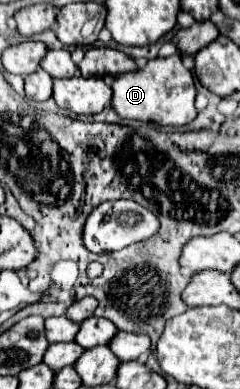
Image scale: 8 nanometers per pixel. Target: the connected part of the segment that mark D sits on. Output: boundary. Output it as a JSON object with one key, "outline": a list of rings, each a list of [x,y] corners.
{"outline":[[[175,53],[171,57],[157,57],[147,61],[143,69],[117,75],[113,81],[113,99],[111,107],[123,119],[151,121],[157,125],[189,125],[197,117],[195,109],[195,79],[191,71],[187,71],[181,63],[181,55]]]}

